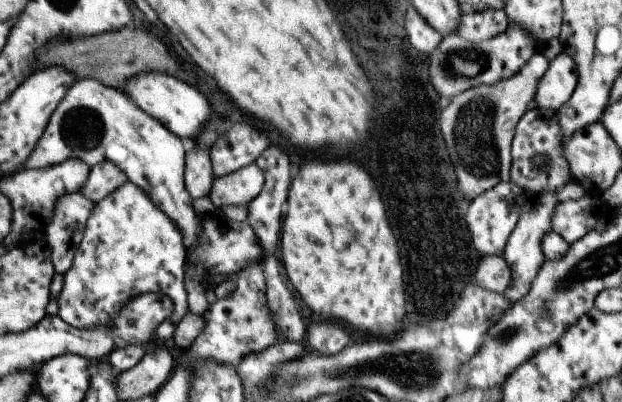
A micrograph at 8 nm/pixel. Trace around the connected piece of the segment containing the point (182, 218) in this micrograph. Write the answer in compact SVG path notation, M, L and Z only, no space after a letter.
M81 78L69 86L51 113L23 168L51 168L67 158L82 160L88 167L109 161L119 166L126 180L137 186L179 228L187 250L195 243L200 216L191 209L191 198L184 188L184 156L180 138L147 116L123 92L98 80Z

